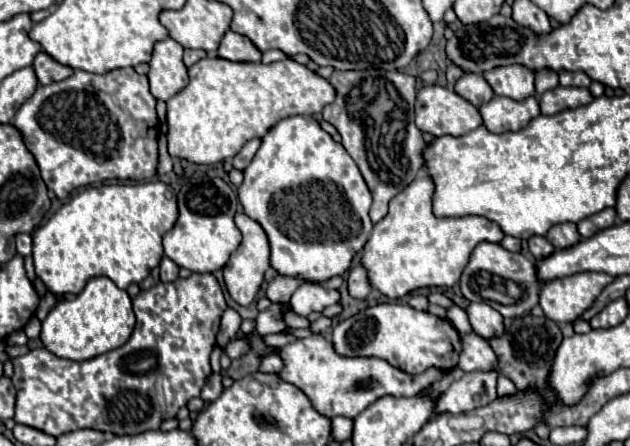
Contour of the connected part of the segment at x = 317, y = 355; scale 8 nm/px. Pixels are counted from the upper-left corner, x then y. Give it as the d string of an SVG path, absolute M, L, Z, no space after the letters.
M324 335L296 339L284 345L278 353L284 359L284 369L280 371L280 377L300 387L310 397L312 405L326 417L342 415L354 419L368 405L384 395L412 397L424 387L440 380L443 375L442 371L433 367L422 374L410 375L378 357L340 357L334 353L332 343Z

